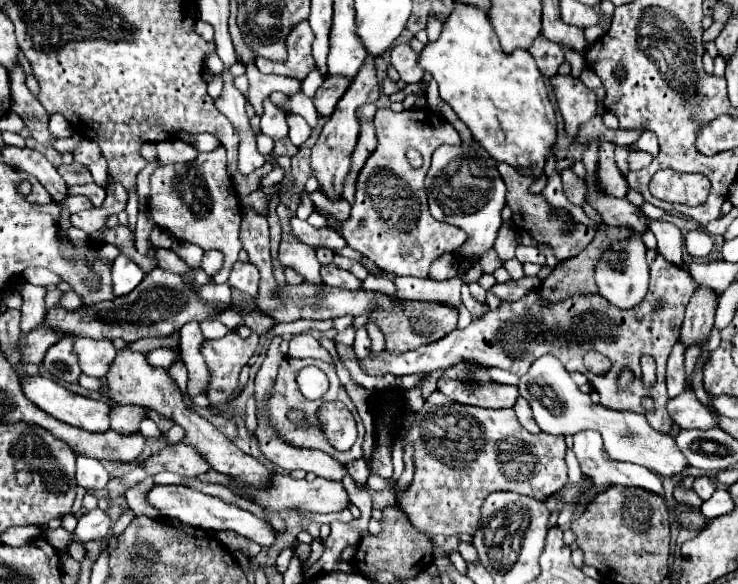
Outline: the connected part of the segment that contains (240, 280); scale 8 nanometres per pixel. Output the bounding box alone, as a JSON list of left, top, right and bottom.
[228,263,258,297]

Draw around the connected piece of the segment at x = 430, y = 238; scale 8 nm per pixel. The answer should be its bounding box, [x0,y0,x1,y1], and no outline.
[342,109,466,279]

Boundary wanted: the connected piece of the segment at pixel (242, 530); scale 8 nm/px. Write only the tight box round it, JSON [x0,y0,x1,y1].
[148,485,276,547]

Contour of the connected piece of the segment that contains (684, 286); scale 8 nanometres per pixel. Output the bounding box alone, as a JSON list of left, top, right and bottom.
[360,255,698,431]

